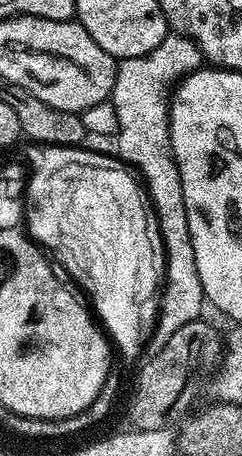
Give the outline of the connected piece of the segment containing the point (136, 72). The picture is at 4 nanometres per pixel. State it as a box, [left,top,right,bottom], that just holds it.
[110,31,206,357]

